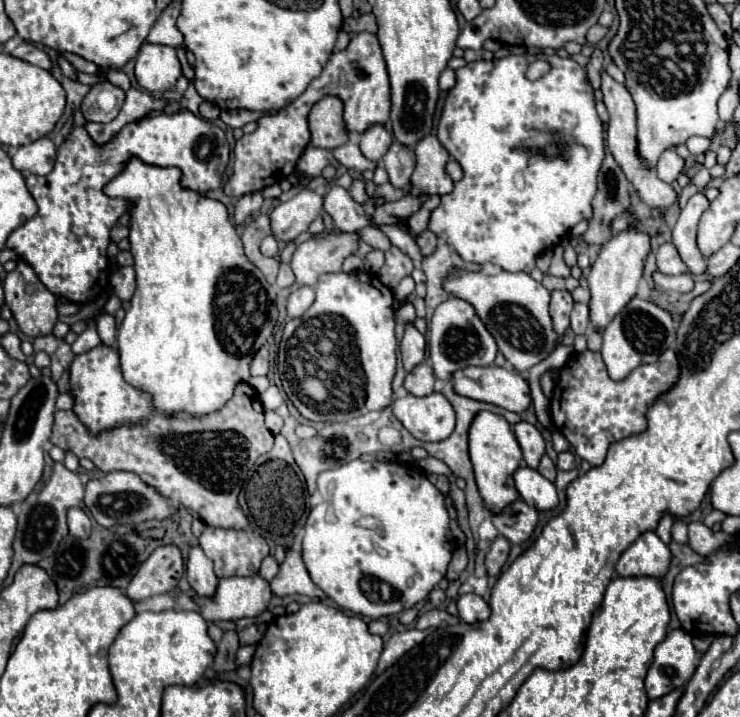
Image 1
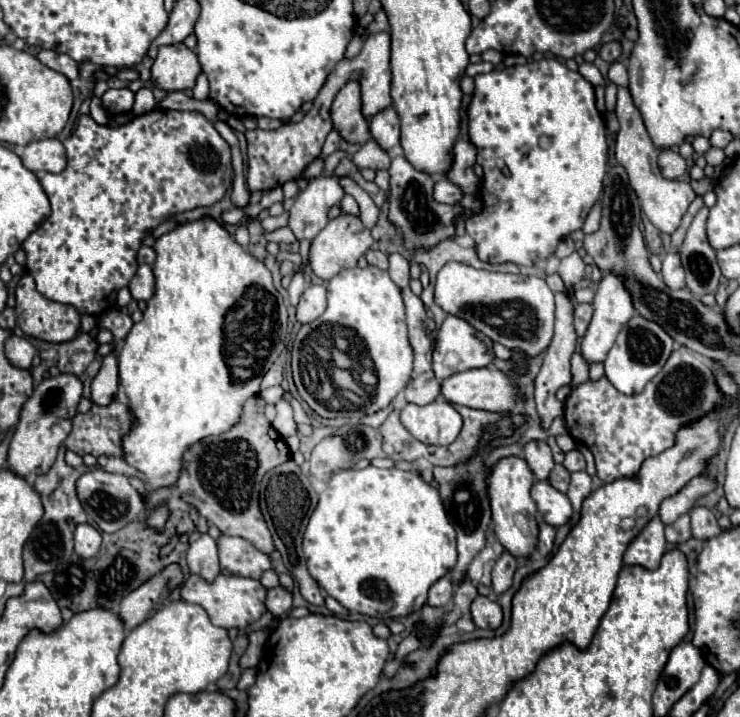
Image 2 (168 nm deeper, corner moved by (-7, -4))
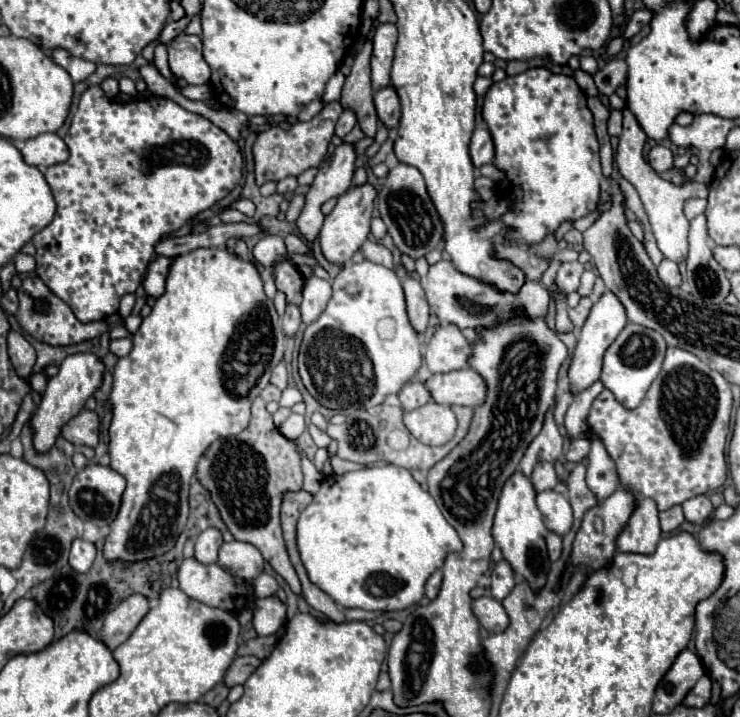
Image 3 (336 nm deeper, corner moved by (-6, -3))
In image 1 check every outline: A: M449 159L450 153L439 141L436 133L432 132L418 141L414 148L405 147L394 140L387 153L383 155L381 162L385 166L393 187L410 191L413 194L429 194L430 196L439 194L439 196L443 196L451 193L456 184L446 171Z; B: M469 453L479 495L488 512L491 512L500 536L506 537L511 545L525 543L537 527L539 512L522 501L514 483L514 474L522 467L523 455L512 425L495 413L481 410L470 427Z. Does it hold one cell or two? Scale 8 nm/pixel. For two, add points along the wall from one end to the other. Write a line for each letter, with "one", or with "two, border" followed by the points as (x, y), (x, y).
A: two, border (414, 148), (415, 166), (409, 190)
B: two, border (520, 498), (517, 498), (500, 512), (492, 514)

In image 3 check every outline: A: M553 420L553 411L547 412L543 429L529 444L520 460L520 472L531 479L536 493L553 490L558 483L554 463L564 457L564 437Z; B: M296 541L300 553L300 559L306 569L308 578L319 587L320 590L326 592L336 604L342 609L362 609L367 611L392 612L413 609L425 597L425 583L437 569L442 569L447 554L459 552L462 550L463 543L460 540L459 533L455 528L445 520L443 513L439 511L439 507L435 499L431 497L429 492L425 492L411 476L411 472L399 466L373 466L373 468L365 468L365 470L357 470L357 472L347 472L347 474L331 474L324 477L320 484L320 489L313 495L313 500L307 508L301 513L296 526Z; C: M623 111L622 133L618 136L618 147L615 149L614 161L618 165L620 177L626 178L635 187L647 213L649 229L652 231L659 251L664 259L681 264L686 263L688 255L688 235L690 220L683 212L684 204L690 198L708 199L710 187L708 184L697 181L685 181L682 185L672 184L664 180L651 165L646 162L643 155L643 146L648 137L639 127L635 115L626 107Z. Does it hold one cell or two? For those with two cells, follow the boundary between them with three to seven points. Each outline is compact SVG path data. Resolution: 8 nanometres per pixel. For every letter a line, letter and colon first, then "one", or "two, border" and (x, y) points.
A: two, border (553, 463), (541, 460), (532, 469), (531, 478)
B: one
C: one

